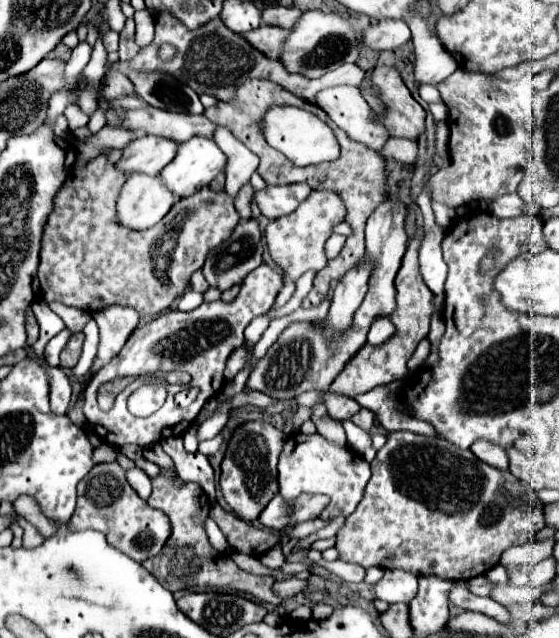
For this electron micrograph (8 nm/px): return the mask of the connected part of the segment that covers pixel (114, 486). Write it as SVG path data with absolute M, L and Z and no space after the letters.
M119 462L97 464L85 480L77 486L77 508L71 516L69 530L99 530L107 536L107 542L131 556L135 562L143 562L161 552L165 540L171 534L171 522L161 510L153 510L145 500L133 492L125 478L125 470Z

